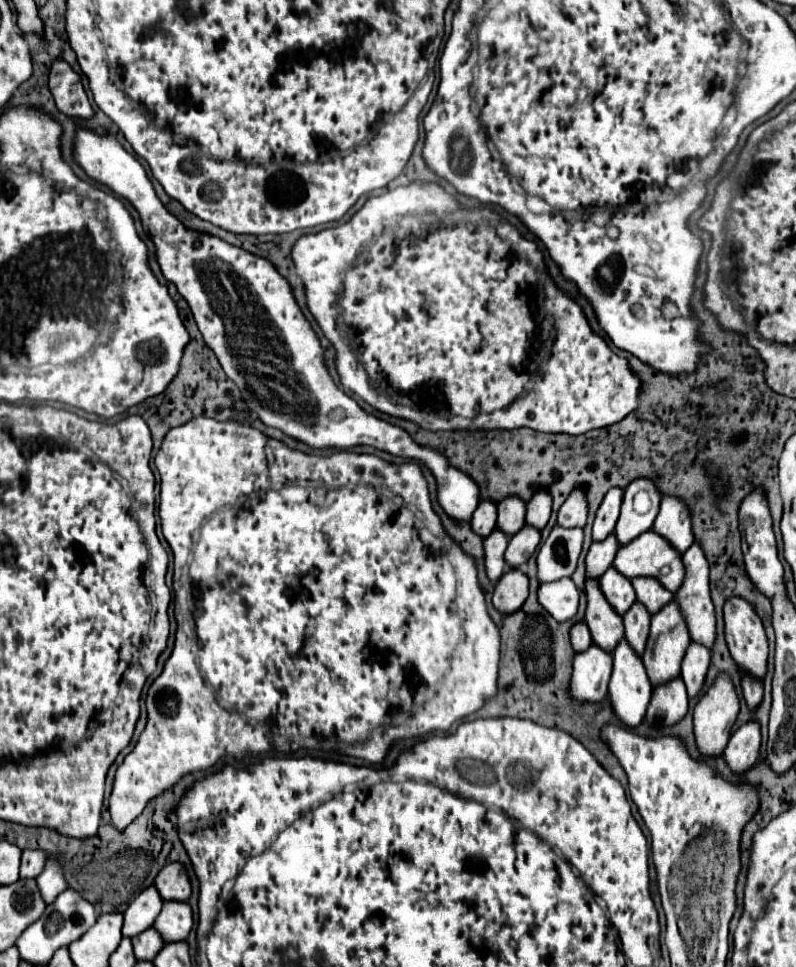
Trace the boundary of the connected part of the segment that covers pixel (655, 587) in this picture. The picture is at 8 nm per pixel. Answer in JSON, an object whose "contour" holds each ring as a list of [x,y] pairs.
{"contour":[[[634,579],[632,587],[636,591],[636,601],[642,603],[650,615],[656,615],[672,601],[672,593],[664,591],[660,583],[652,583],[652,579]]]}

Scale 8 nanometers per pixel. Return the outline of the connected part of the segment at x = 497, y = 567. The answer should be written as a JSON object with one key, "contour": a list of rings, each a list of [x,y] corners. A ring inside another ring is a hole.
{"contour":[[[494,529],[494,533],[484,539],[484,569],[490,581],[498,581],[504,575],[504,551],[508,545],[508,537],[500,535],[500,531]]]}

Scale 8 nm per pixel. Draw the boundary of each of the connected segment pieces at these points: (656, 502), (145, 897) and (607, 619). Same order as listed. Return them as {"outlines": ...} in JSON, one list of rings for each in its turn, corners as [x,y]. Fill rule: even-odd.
{"outlines":[[[[638,479],[638,481],[632,481],[626,491],[624,491],[624,499],[622,499],[622,509],[620,509],[620,519],[616,523],[616,529],[614,529],[614,535],[616,535],[616,541],[618,545],[628,545],[632,539],[636,539],[638,535],[646,533],[656,515],[658,515],[658,507],[660,507],[660,493],[656,491],[656,485],[650,481],[650,479]],[[638,491],[646,491],[650,501],[652,501],[652,507],[640,515],[634,511],[634,497]]],[[[154,887],[144,889],[124,911],[122,935],[136,937],[142,931],[146,931],[148,927],[152,927],[160,909],[162,909],[162,899],[160,899],[160,895],[156,895],[156,889]]],[[[586,583],[586,597],[588,597],[588,609],[586,609],[586,625],[592,635],[592,643],[600,649],[612,653],[616,645],[624,639],[624,625],[622,617],[608,607],[608,601],[604,595],[600,595],[598,583]]]]}

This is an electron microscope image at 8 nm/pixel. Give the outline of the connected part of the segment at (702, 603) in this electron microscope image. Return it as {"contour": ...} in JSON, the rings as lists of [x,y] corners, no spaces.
{"contour":[[[690,547],[684,555],[682,555],[682,563],[686,569],[684,581],[680,585],[680,589],[674,593],[674,601],[680,609],[680,615],[688,627],[688,635],[690,641],[700,643],[708,649],[714,647],[716,641],[716,613],[714,613],[714,605],[710,599],[710,589],[708,589],[708,561],[704,559],[704,551],[700,547]]]}

